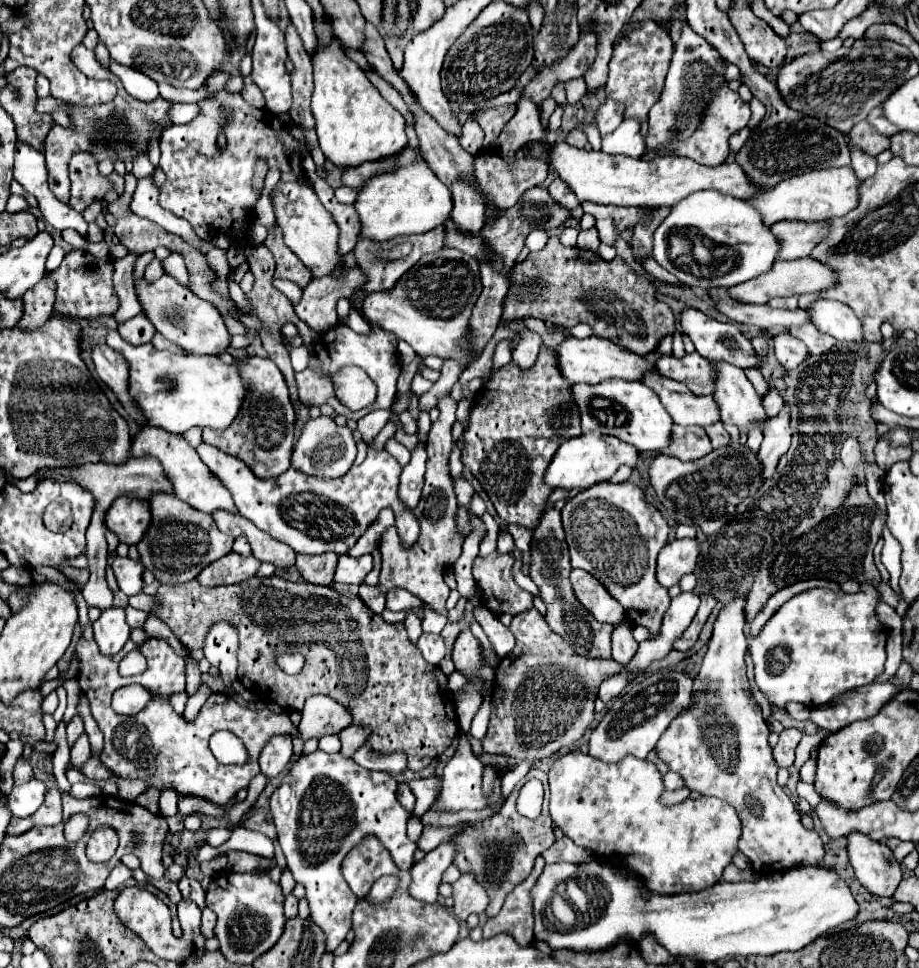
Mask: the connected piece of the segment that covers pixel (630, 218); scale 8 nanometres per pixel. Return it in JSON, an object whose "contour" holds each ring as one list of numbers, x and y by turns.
{"contour":[[581,203,585,213,591,213,597,219,597,231,599,239,605,245,613,245,615,237,621,235,621,231,633,227,645,213,635,207,617,207,617,205,597,205,597,203]]}

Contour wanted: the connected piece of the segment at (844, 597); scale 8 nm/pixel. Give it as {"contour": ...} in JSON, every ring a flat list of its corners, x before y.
{"contour":[[863,583,857,593,843,593,843,591,837,591,837,593,835,593,835,591,831,591,831,589,809,589,809,591,803,591,803,593,795,595,795,597,791,597,791,599,763,625,763,629,759,631,759,635,753,637,753,639,749,639,749,655,751,655,753,665,755,665,755,681,757,681,759,689,767,695,767,699,769,699,775,707,785,707,785,703,789,703,789,701,797,701,797,703,803,703,803,705,807,705,807,707,819,707,819,705,825,705,827,701,831,701,833,697,837,697,837,695,841,695,841,693,847,693,847,691,857,689,857,687,861,687,861,685,873,683,873,681,883,673,883,669,885,669,885,659,887,659,887,653,885,653,887,633,885,633,885,629,883,629,883,625,881,625,881,621,877,619,877,613,875,613,875,607,877,607,879,601,881,601,879,591,877,591,873,585,869,585,869,583]]}

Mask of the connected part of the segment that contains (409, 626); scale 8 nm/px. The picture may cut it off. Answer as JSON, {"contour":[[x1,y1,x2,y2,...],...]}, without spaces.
{"contour":[[411,613,407,619,405,619,405,629,407,629,407,635,409,635,409,641,413,645,417,645,417,639,421,637,421,621]]}

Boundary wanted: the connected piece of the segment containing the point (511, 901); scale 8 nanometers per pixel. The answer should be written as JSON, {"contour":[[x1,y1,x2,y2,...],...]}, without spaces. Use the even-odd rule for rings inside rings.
{"contour":[[537,857,531,875,521,881,505,899,503,909,493,919,487,919,483,925,483,937,491,939,493,935,507,933,519,945,529,945,533,941,533,909,531,909,531,889,537,883,541,871,545,867,543,857]]}

